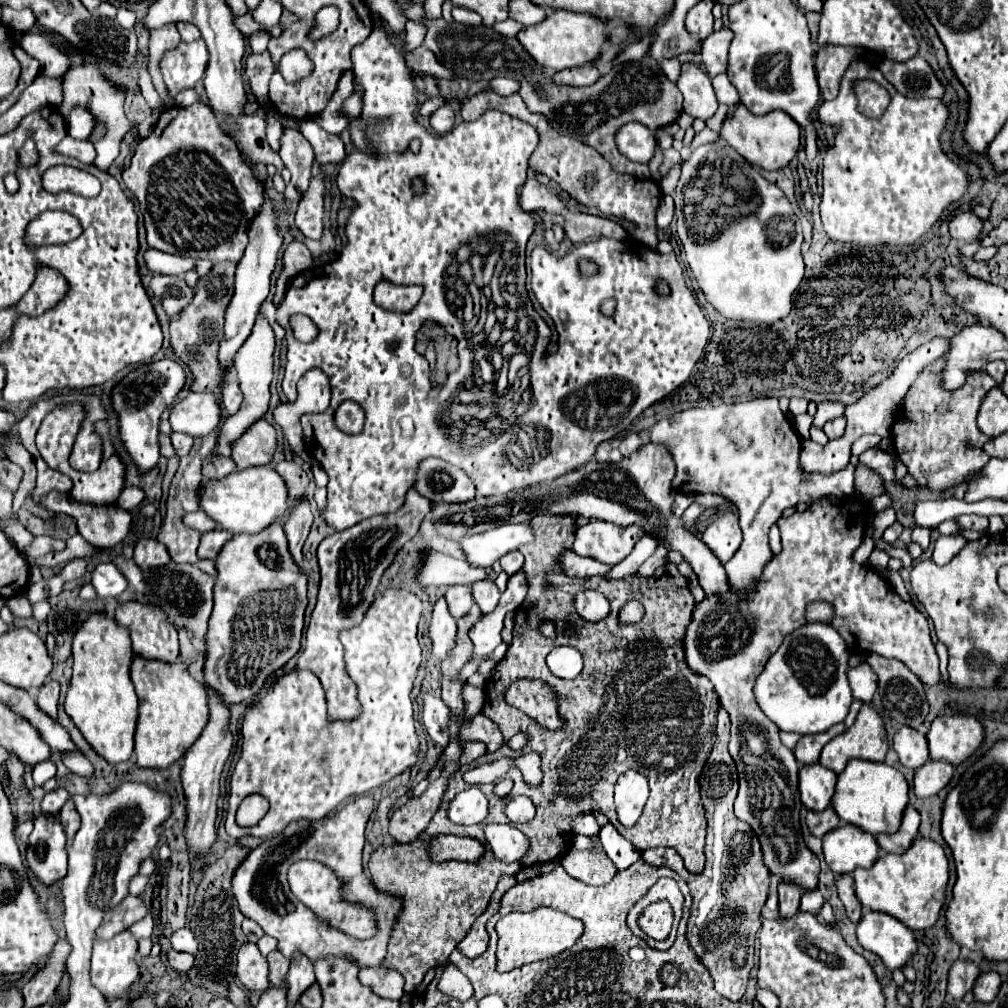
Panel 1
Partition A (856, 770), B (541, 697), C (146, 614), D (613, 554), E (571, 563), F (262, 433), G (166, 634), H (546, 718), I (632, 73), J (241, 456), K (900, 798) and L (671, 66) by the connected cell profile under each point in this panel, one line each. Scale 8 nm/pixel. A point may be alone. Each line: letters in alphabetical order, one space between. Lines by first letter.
A K
B H
C G
D
E
F J
I
L

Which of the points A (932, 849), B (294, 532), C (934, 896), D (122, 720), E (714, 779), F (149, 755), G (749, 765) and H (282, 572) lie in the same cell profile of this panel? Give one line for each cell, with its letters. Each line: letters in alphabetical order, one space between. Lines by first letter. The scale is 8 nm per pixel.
A C
B
D
E
F
G
H

